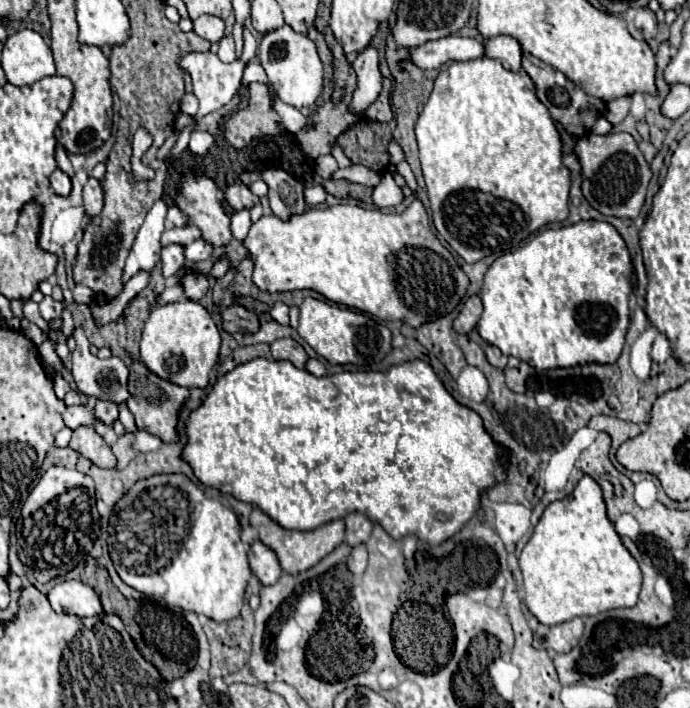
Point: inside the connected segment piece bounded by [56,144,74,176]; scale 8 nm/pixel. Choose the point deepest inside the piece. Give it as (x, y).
(64, 164)

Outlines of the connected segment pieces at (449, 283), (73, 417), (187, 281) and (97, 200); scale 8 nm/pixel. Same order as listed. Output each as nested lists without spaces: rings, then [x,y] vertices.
[[[414,200],[404,214],[386,214],[380,210],[338,204],[330,208],[310,208],[302,214],[292,214],[288,220],[282,220],[274,214],[262,216],[252,224],[248,236],[244,238],[244,246],[254,260],[252,282],[264,292],[274,294],[308,288],[320,292],[336,304],[370,312],[382,320],[404,320],[410,326],[420,326],[452,312],[464,298],[470,284],[454,256],[432,234],[420,200]]]
[[[80,404],[80,406],[68,406],[62,418],[70,430],[76,430],[78,426],[92,424],[92,416],[94,416],[94,406],[92,404],[86,404],[86,406]]]
[[[176,272],[176,276],[180,278],[182,286],[184,286],[184,294],[190,298],[190,300],[202,300],[206,294],[208,294],[208,280],[200,274],[182,274],[182,272]]]
[[[88,178],[88,182],[84,184],[84,192],[82,192],[82,200],[84,200],[84,210],[86,214],[92,218],[102,210],[102,186],[98,180]]]

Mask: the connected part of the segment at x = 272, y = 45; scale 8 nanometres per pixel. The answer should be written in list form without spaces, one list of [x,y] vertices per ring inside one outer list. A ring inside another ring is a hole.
[[[288,24],[264,34],[260,40],[258,58],[268,74],[268,80],[274,84],[278,96],[284,102],[288,102],[296,108],[304,108],[304,106],[310,106],[316,102],[316,98],[322,92],[324,74],[322,74],[322,62],[318,58],[316,46],[306,34],[292,30]]]

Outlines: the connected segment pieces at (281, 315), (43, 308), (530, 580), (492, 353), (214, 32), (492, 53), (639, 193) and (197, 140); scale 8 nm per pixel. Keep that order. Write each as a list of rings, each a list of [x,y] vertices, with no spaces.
[[[278,302],[278,304],[274,304],[274,306],[272,306],[272,310],[270,310],[270,314],[272,314],[272,318],[274,318],[278,324],[282,324],[282,326],[288,326],[289,307],[286,306],[284,302]]]
[[[44,296],[40,302],[40,314],[44,320],[52,320],[52,316],[60,316],[64,310],[62,300],[54,300],[52,296]]]
[[[590,476],[580,478],[572,494],[568,494],[562,500],[554,500],[546,506],[544,514],[540,516],[540,522],[534,528],[532,538],[524,546],[518,560],[520,560],[522,578],[524,578],[524,602],[528,610],[538,618],[540,624],[556,626],[576,616],[582,618],[582,616],[594,616],[614,608],[628,608],[628,606],[634,606],[638,600],[642,572],[636,560],[624,548],[612,522],[608,520],[602,490]]]
[[[486,346],[484,350],[486,350],[486,358],[488,358],[488,362],[490,362],[492,366],[496,366],[496,368],[506,368],[506,356],[504,356],[496,346]]]
[[[202,14],[200,18],[196,18],[194,22],[194,32],[210,42],[218,42],[222,40],[224,36],[224,22],[216,16],[210,16],[210,14]]]
[[[512,36],[488,38],[488,40],[484,40],[484,46],[486,46],[486,56],[500,60],[506,70],[512,70],[512,72],[520,70],[522,48]]]
[[[626,132],[620,134],[606,134],[596,136],[588,134],[580,138],[574,146],[574,154],[582,164],[582,178],[584,178],[584,198],[604,216],[618,216],[618,218],[636,218],[646,198],[646,188],[650,182],[650,166],[644,160],[642,152],[634,138]]]
[[[196,130],[196,132],[192,132],[192,138],[190,138],[188,148],[190,148],[190,152],[194,152],[198,156],[204,156],[208,152],[208,148],[212,146],[212,142],[214,142],[212,134],[202,132],[202,130]]]

